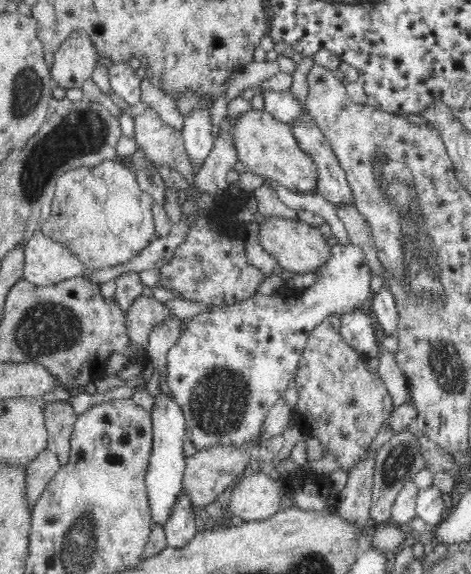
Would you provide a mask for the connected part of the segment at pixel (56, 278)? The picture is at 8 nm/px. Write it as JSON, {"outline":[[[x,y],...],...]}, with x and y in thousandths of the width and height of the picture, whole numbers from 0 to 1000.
{"outline":[[[89,404],[62,415],[51,449],[49,483],[76,497],[113,497],[185,476],[178,458],[149,430],[106,418]]]}

